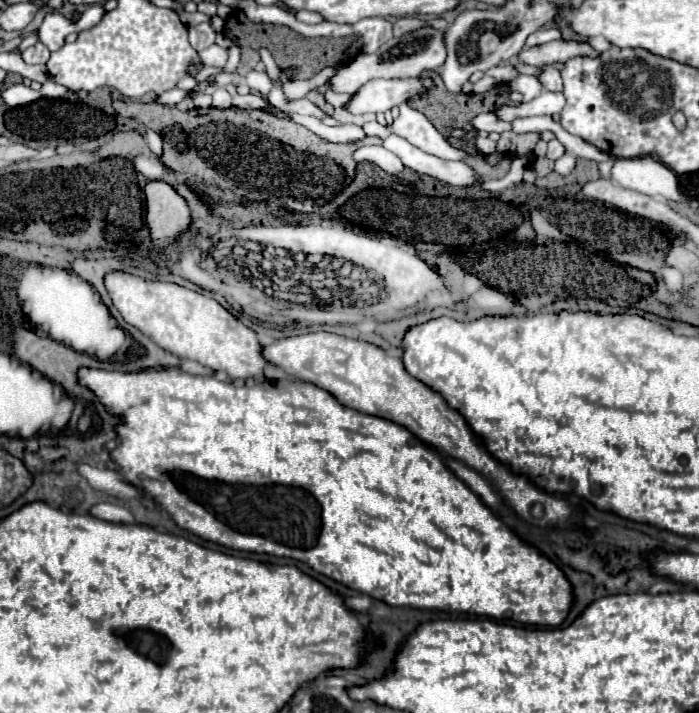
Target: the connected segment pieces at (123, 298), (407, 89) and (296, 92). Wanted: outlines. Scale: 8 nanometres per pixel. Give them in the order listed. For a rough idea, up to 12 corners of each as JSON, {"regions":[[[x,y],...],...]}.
{"regions":[[[108,271],[122,319],[176,357],[264,381],[256,333],[216,299]],[[430,77],[376,79],[348,111],[386,113],[434,89]],[[296,80],[283,84],[289,100],[303,98],[327,81]]]}

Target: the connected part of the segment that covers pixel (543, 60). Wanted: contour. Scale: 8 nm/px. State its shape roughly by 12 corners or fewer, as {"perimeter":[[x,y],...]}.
{"perimeter":[[552,41],[520,53],[528,65],[598,55],[588,43]]}

